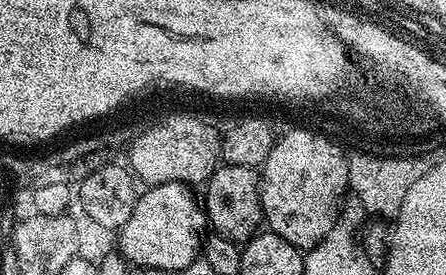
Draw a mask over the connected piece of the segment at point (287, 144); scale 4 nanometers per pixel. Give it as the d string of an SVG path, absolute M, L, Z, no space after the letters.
M304 128L287 131L267 155L260 182L260 201L268 228L287 239L295 248L316 249L337 224L341 206L347 197L345 167L342 165L342 146L332 145L317 133L304 133Z

